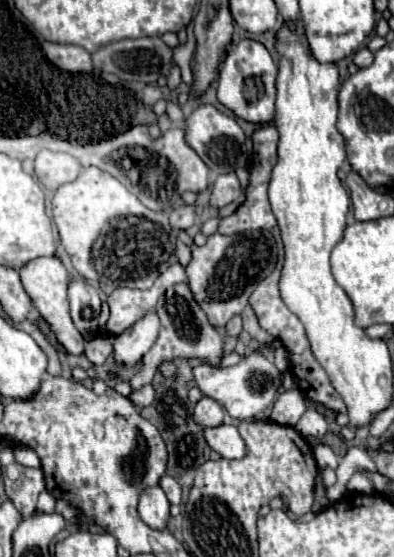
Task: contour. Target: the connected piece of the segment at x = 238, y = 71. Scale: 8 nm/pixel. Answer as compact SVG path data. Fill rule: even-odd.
M244 39L240 41L226 57L220 79L218 79L218 101L228 107L236 117L250 123L272 123L274 121L274 103L276 103L276 73L278 67L264 45Z

